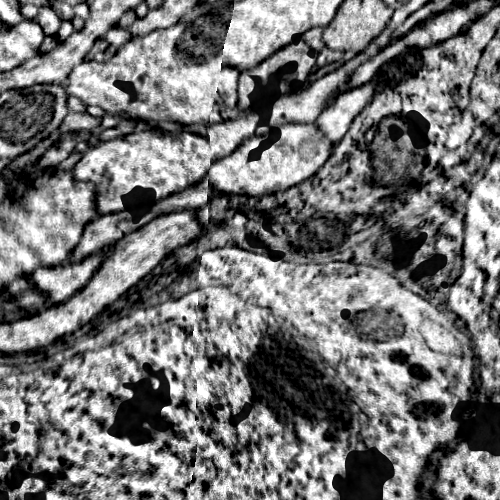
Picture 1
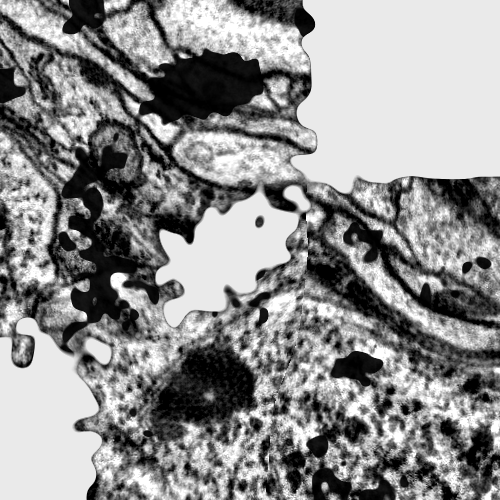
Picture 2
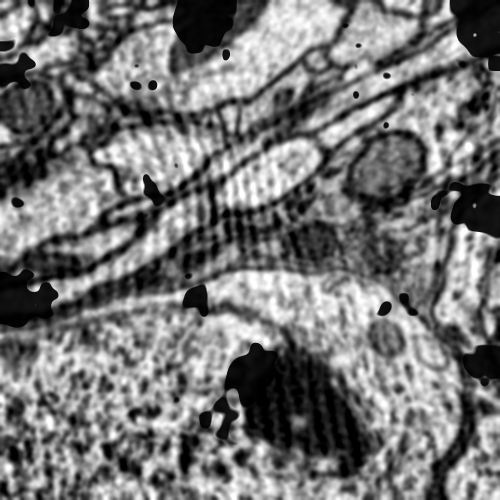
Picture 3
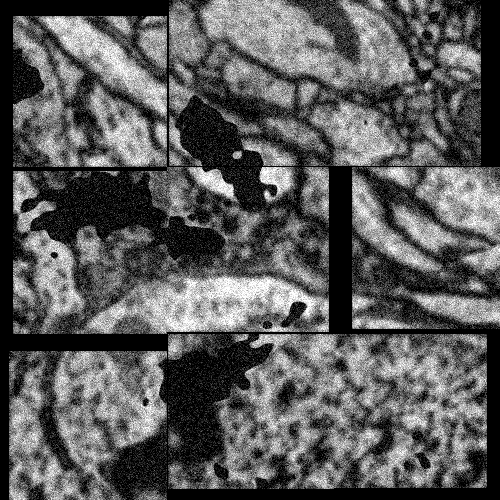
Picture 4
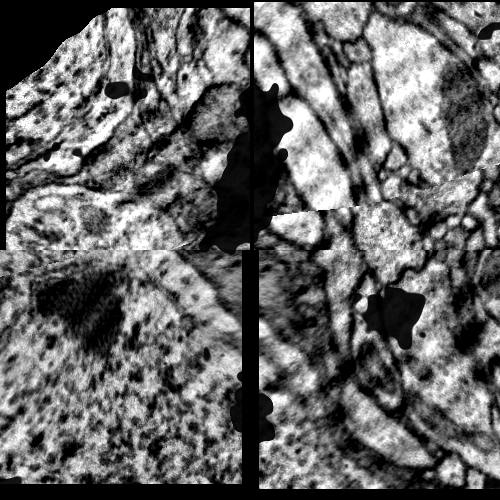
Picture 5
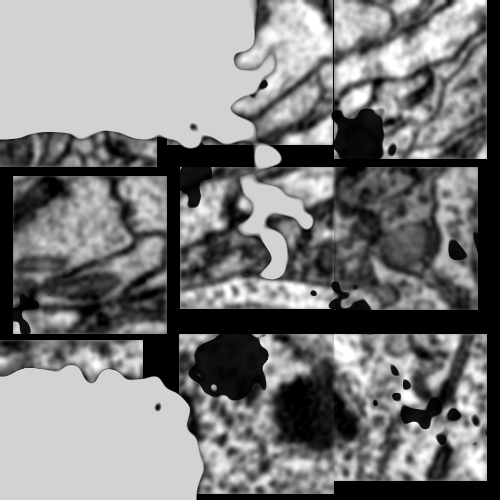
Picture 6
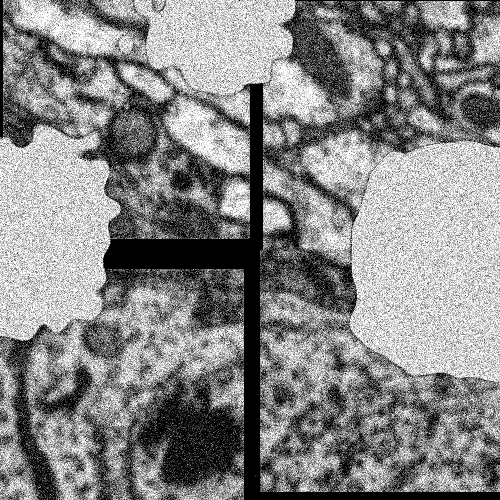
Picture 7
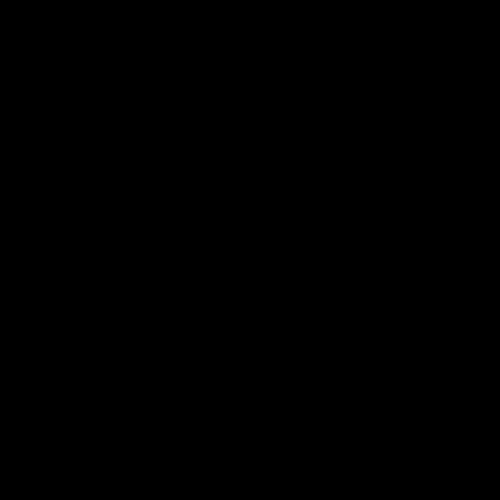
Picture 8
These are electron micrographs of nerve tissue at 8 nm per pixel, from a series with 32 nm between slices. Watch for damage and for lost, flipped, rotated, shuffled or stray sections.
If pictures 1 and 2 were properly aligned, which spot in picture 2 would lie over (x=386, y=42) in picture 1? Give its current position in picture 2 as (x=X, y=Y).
(x=109, y=53)

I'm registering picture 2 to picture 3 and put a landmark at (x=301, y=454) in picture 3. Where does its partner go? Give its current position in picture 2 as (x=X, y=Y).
(x=211, y=419)

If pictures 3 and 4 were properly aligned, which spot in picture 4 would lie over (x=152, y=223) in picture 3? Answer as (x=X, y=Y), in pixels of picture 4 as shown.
(x=388, y=211)

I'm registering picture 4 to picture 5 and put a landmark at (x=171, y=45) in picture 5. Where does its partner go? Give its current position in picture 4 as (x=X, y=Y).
(x=63, y=146)

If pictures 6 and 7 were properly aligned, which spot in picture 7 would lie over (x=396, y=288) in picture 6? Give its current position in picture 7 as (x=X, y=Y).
(x=86, y=328)

